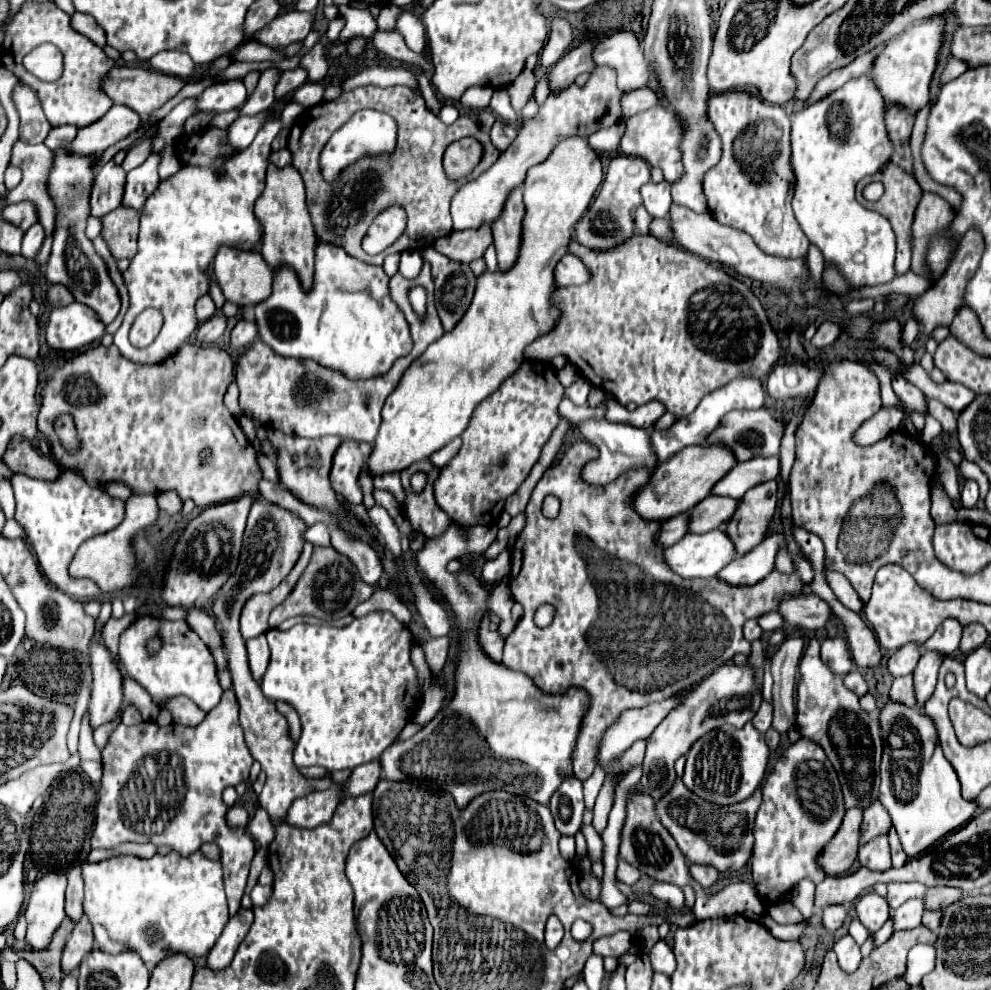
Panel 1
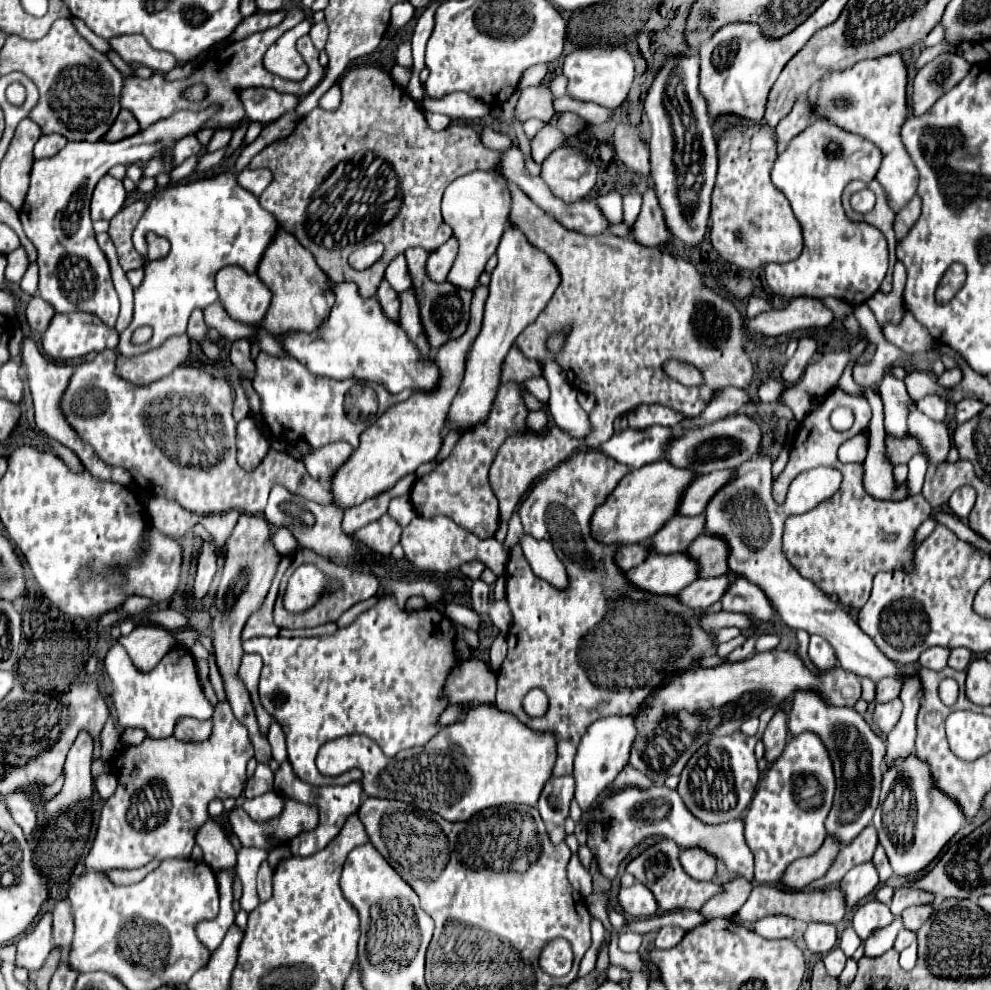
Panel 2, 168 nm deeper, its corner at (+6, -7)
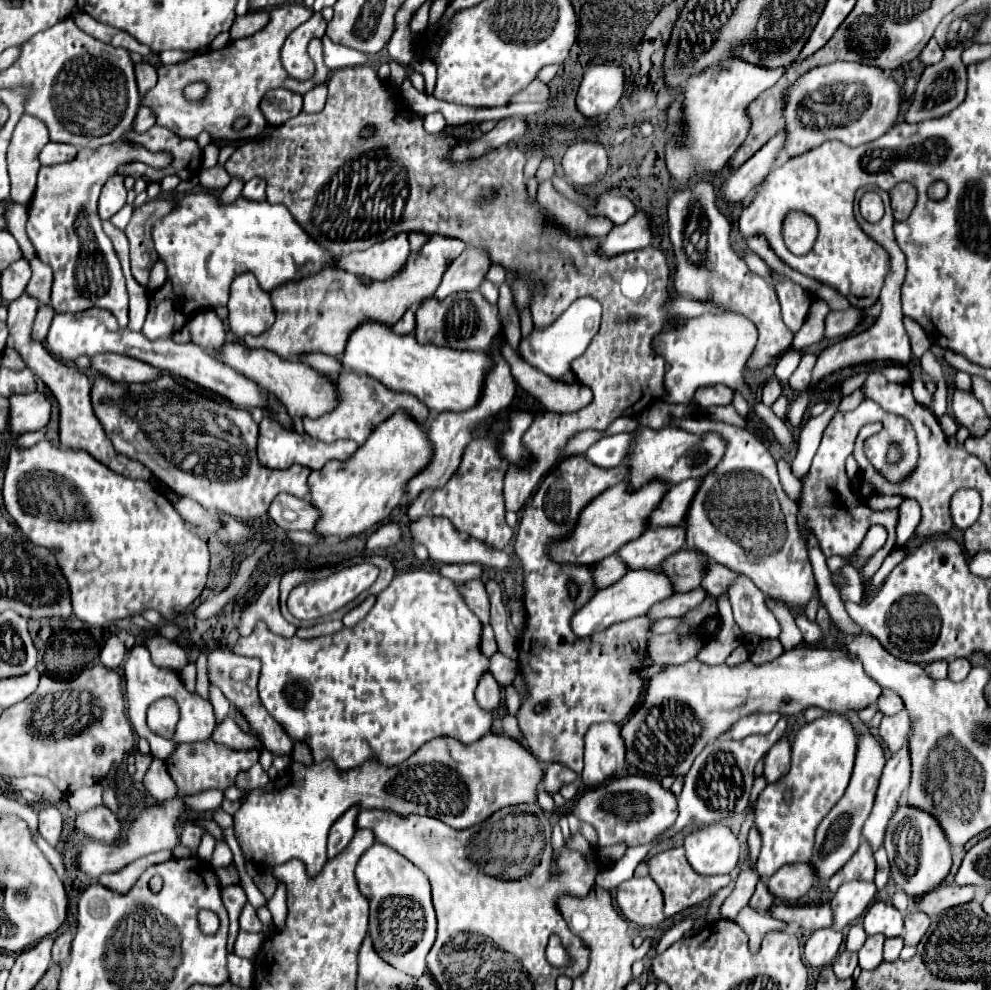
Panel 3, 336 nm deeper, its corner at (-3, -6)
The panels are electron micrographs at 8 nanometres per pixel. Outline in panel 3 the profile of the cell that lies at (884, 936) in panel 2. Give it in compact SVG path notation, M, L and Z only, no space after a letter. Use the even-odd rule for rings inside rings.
M882 933L870 935L866 939L864 947L858 951L862 969L876 969L884 961L884 941L886 941L886 937Z

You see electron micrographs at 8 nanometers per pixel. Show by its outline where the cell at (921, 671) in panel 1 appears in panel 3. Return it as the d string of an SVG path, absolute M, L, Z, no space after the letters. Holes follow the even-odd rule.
M906 743L898 753L894 753L886 761L882 777L880 777L880 787L878 787L874 809L872 809L868 821L862 829L864 839L870 841L874 851L884 841L886 825L888 825L888 821L890 821L896 805L898 805L900 795L910 785L910 775L912 775L912 763L910 763L910 747Z

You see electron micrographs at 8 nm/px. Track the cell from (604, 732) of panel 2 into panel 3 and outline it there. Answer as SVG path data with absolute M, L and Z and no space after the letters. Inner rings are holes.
M594 723L586 737L582 781L586 787L602 785L626 767L626 745L618 723Z

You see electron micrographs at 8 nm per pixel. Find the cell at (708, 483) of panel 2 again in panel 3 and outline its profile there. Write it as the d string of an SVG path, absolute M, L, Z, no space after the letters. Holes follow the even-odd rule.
M688 479L682 481L680 485L672 485L664 495L664 501L660 503L660 507L652 513L650 517L650 525L660 525L660 527L674 527L674 525L682 525L686 521L688 509L696 497L696 491L700 489L702 479Z

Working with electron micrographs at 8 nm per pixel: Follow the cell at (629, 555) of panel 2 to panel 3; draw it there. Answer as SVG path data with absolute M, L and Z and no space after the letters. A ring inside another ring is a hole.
M614 553L596 565L596 569L594 569L596 587L598 589L608 587L608 585L616 583L620 577L624 577L626 573L628 573L628 565L620 557L616 557L616 553Z

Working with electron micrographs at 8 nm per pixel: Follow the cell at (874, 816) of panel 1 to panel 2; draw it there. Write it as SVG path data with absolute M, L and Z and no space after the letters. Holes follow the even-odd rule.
M867 826L851 844L843 846L837 854L837 858L833 860L831 868L827 870L827 874L823 878L819 878L817 882L813 882L813 888L827 888L827 886L835 886L839 884L839 880L853 868L859 866L863 862L869 862L873 858L873 852L877 848L877 834L873 826Z

